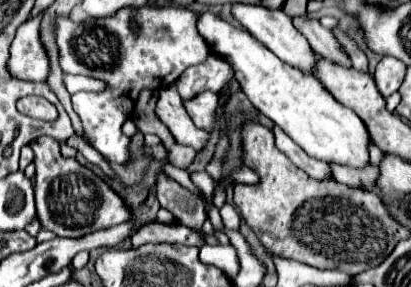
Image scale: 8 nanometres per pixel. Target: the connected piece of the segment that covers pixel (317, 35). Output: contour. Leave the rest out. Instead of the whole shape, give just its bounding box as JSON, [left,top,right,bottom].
[293,16,351,66]

